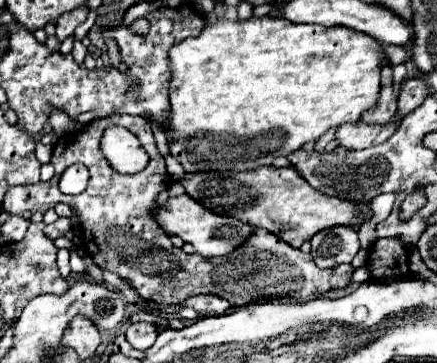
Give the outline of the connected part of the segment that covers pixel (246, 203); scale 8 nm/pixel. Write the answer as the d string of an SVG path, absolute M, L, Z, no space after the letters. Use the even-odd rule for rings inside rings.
M269 165L241 173L225 173L225 171L193 173L185 175L181 183L195 201L211 209L213 213L233 215L235 219L247 225L263 227L275 233L277 237L281 237L291 247L301 247L305 241L309 241L315 233L323 229L337 225L357 227L367 219L359 203L319 193L293 167L277 169Z

